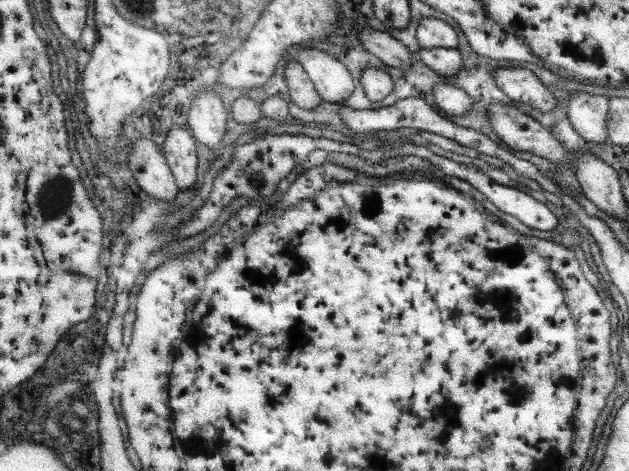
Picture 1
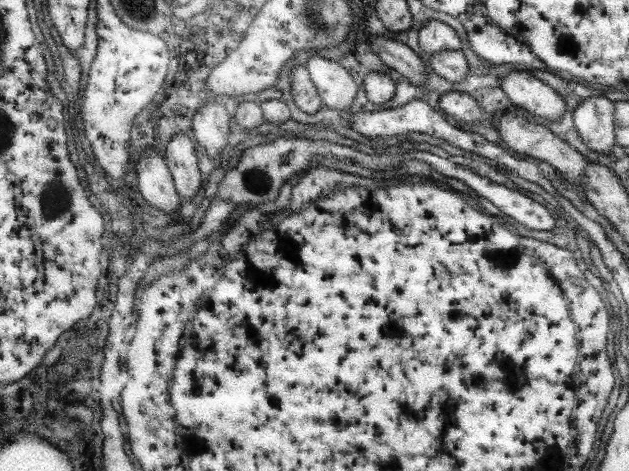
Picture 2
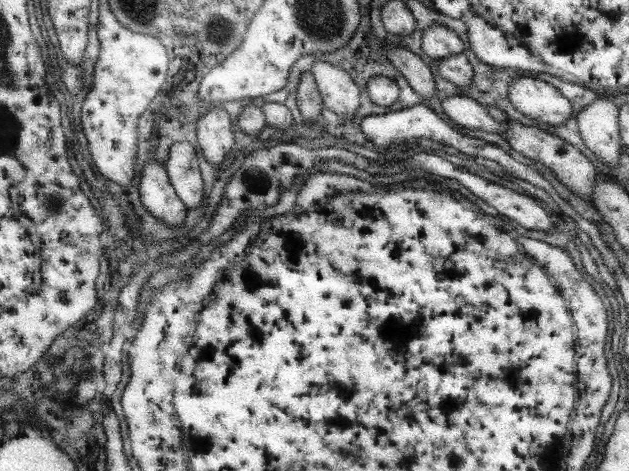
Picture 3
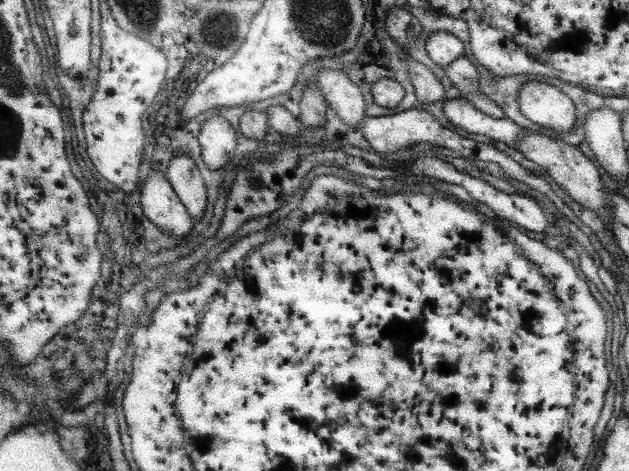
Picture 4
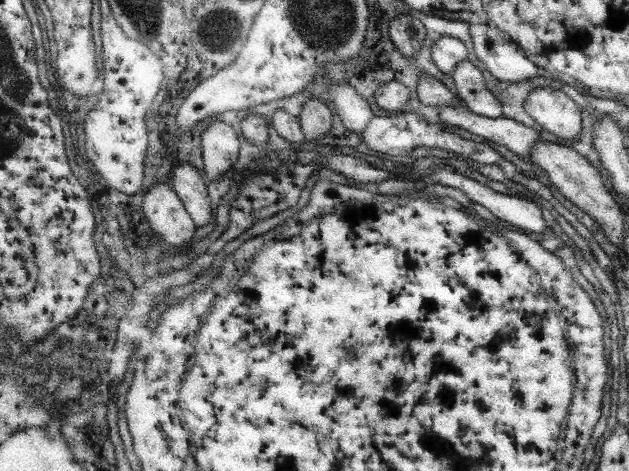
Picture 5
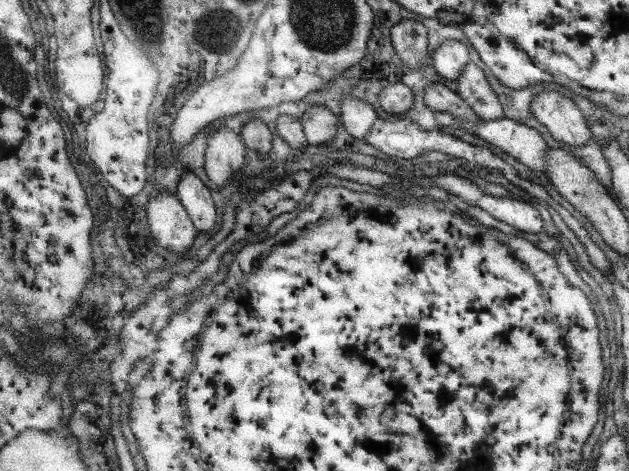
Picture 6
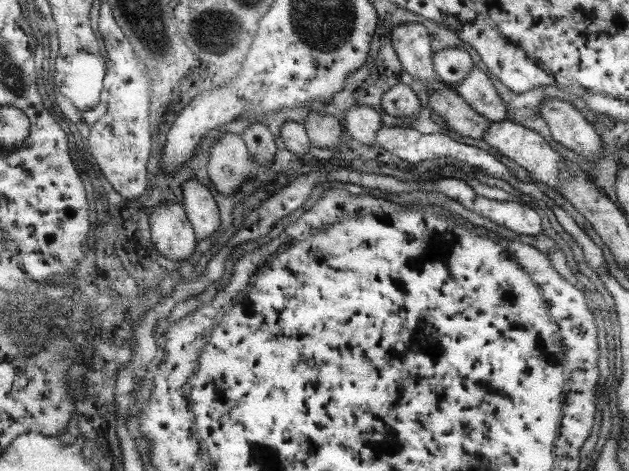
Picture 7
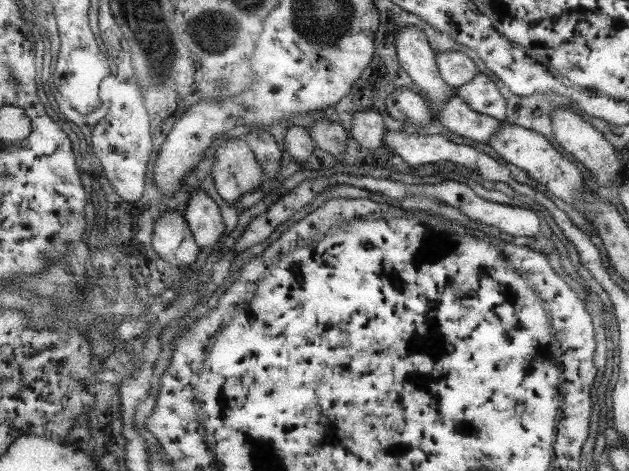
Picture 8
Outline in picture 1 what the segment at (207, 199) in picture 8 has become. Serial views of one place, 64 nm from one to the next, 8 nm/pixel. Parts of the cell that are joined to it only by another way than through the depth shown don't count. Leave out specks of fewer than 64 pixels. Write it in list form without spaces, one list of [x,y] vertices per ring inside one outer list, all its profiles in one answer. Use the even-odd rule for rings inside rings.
[[[176,126],[166,134],[168,136],[166,136],[161,150],[172,174],[175,176],[179,190],[188,190],[197,181],[196,138],[194,138],[188,126],[186,128]]]

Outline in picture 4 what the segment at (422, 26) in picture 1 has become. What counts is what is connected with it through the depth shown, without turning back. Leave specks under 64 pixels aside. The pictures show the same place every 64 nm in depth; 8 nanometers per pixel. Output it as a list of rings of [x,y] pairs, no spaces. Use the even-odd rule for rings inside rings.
[[[444,30],[433,31],[428,36],[427,53],[438,66],[446,69],[450,62],[464,55],[464,44],[454,34]]]

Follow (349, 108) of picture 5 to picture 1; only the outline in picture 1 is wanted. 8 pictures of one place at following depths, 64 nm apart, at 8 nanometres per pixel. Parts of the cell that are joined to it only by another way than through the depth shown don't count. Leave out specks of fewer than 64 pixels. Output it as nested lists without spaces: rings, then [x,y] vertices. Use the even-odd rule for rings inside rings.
[[[309,46],[295,60],[308,73],[321,100],[343,105],[349,94],[354,92],[352,75],[334,56]]]

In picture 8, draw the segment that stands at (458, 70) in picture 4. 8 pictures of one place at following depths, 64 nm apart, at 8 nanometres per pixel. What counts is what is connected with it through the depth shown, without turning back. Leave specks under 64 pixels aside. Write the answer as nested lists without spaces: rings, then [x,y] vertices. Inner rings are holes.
[[[477,72],[468,84],[454,88],[454,94],[462,98],[470,109],[480,114],[492,115],[501,121],[507,117],[506,99],[496,87],[496,83],[484,73]]]

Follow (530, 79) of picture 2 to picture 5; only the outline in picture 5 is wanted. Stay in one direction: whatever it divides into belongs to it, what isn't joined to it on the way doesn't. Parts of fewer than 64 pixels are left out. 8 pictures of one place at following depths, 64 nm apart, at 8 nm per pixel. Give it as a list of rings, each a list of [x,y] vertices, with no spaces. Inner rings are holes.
[[[542,86],[528,90],[524,110],[548,132],[564,140],[574,140],[582,132],[580,108],[571,96],[561,90]]]

